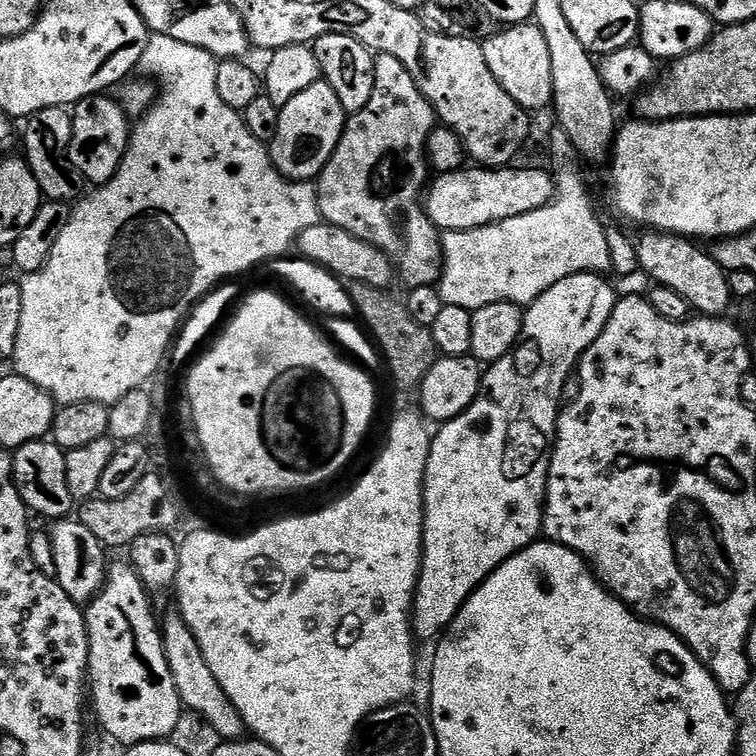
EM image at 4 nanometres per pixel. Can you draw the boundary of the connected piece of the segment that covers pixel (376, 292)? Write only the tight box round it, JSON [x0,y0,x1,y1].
[342,279,436,391]

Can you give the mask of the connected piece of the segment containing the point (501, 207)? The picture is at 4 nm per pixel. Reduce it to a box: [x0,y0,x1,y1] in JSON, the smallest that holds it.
[426,166,554,231]

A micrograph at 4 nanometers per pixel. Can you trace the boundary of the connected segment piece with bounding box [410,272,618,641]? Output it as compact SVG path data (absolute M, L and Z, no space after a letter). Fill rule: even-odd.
M594 272L575 273L556 282L527 305L520 343L501 360L487 365L480 392L471 406L453 420L443 421L431 437L424 471L420 577L410 609L410 623L417 641L435 641L459 614L468 595L499 564L541 535L550 445L562 411L562 386L573 375L580 357L602 334L618 299L615 287L604 280L607 279L603 275Z

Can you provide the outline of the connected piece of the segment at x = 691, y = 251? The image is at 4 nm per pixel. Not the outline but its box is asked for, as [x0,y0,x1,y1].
[636,230,734,316]

